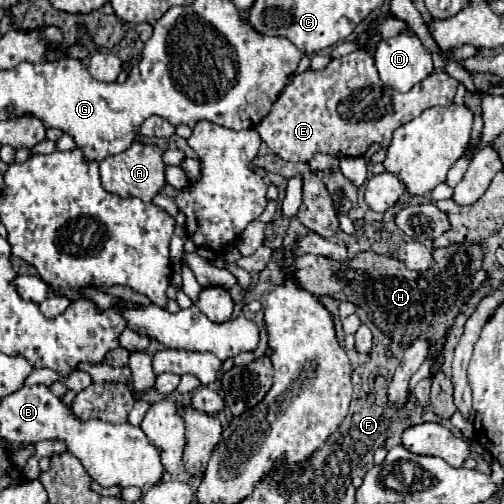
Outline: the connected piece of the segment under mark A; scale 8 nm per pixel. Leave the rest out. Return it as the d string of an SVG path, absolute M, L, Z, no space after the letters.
M134 142L128 150L108 156L106 160L100 162L100 178L102 178L102 188L106 192L118 194L122 198L140 198L144 202L152 202L152 198L158 194L158 190L166 184L164 178L164 168L166 164L162 162L162 150L154 144L144 144L144 142Z

